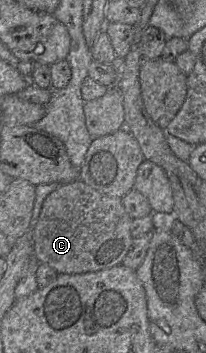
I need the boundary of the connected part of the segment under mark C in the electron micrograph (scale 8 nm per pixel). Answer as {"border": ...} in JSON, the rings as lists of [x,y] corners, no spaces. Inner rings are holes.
{"border":[[[81,180],[61,184],[44,200],[40,215],[32,226],[34,256],[58,274],[81,274],[109,269],[121,264],[131,244],[130,226],[132,219],[126,213],[122,198],[107,196]]]}

